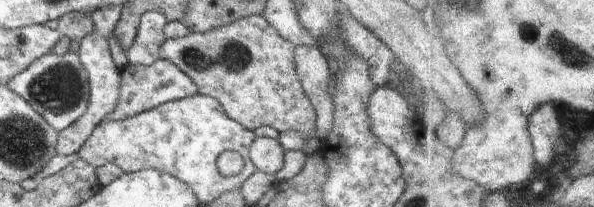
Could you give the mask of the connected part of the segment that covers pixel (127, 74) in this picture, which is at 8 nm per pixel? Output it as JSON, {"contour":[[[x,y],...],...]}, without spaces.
{"contour":[[[159,59],[150,66],[127,64],[121,72],[122,92],[116,108],[108,115],[109,120],[124,120],[141,112],[152,110],[171,100],[180,100],[197,94],[198,87],[193,80],[170,61]]]}

